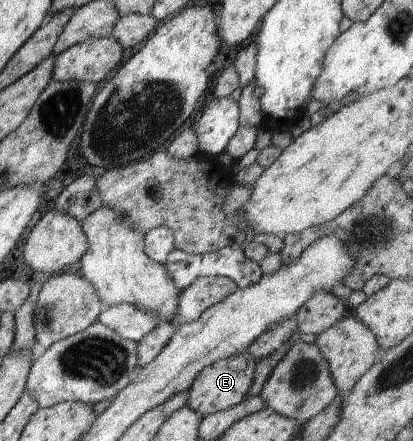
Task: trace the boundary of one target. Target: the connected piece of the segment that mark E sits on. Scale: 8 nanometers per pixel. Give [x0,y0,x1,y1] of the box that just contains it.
[186,351,256,417]

